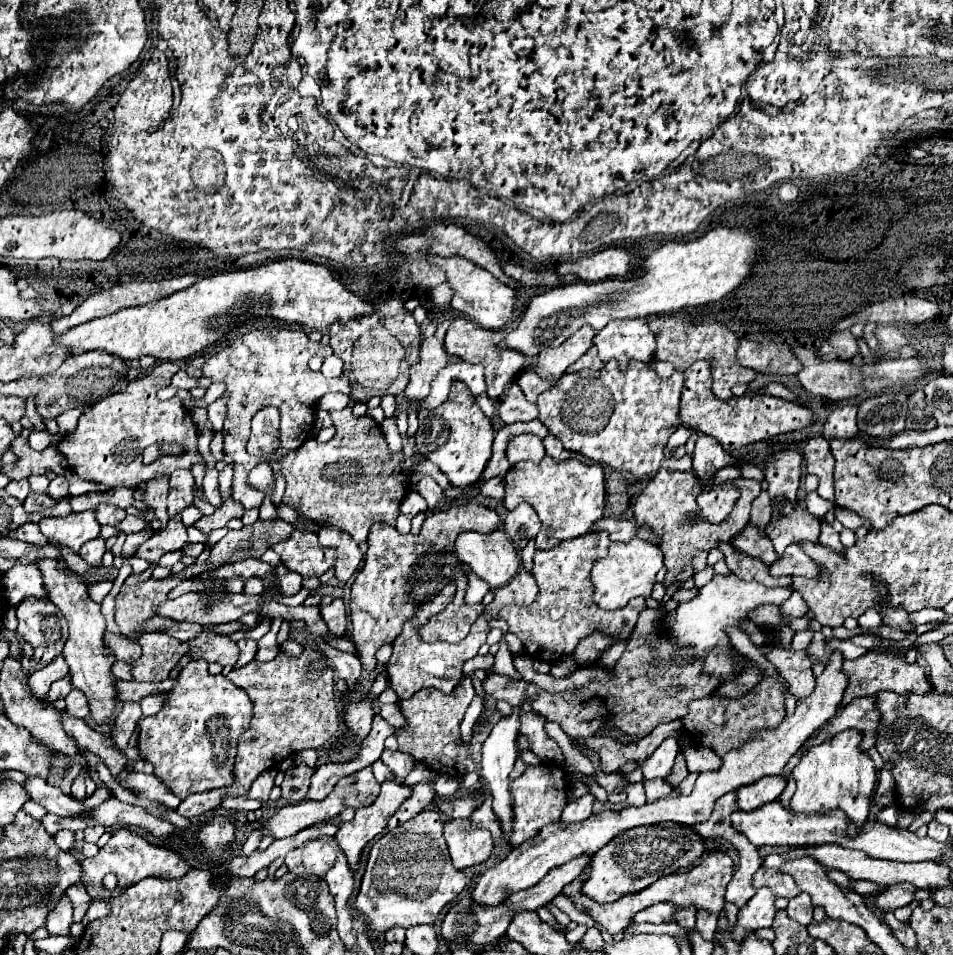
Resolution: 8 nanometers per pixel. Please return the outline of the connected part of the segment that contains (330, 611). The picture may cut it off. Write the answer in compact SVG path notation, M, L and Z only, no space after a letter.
M341 598L333 600L329 606L321 606L319 610L331 634L343 636L347 632L347 614L345 614L345 604Z

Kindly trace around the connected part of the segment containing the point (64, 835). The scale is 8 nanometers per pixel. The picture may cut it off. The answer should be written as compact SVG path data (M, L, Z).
M61 830L53 838L61 850L69 850L71 844L73 844L73 840L75 840L75 834L73 832L67 832L67 830Z

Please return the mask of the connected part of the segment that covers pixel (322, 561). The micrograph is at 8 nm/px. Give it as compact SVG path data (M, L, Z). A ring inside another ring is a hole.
M293 530L291 538L275 544L273 550L289 570L299 572L303 578L321 576L335 564L335 550L323 550L315 532Z

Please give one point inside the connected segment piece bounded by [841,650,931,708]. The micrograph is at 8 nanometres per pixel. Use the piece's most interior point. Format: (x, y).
(876, 670)

